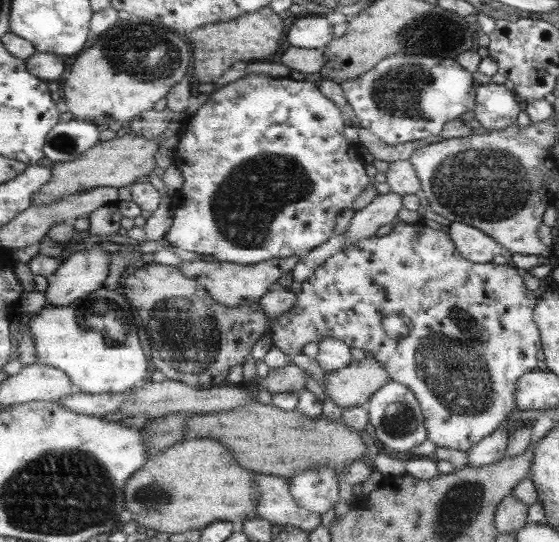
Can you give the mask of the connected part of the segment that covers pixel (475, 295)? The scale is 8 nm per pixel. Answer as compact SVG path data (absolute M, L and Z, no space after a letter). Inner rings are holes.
M422 220L414 224L396 221L391 231L381 237L365 238L358 241L357 245L345 247L333 257L330 257L307 281L302 283L302 291L298 294L296 306L293 306L285 315L278 319L278 323L271 327L271 337L274 339L274 347L279 348L283 353L291 358L295 355L302 355L303 348L312 341L322 342L325 338L334 337L343 340L351 347L357 347L362 351L370 351L381 366L389 372L389 378L397 383L404 384L405 387L413 391L413 394L420 401L424 412L426 427L428 428L429 445L432 447L447 447L462 452L468 452L471 447L475 447L481 439L487 438L497 428L497 423L515 407L515 394L517 379L521 375L531 373L537 365L537 351L541 347L539 343L540 333L537 333L536 322L533 317L535 303L539 299L533 297L531 290L525 289L521 283L521 277L515 273L513 266L496 265L493 263L473 263L470 259L465 259L462 253L456 248L456 243L452 240L450 232L447 234L443 229L432 229L424 224ZM389 315L403 315L409 317L413 323L413 329L407 337L389 337L383 321Z

